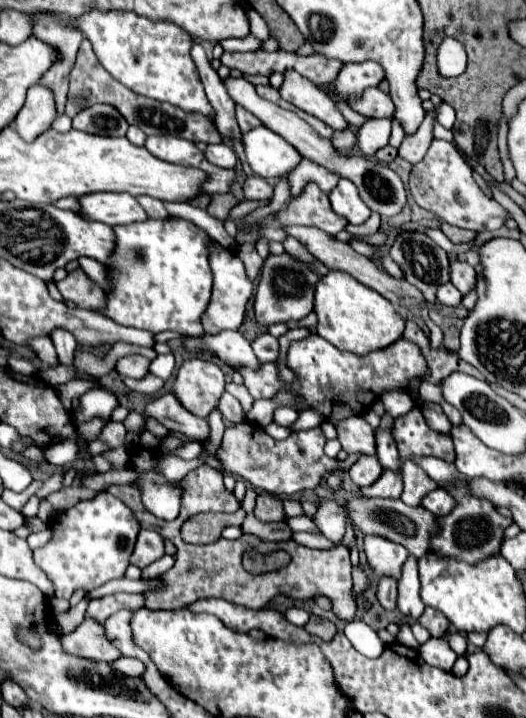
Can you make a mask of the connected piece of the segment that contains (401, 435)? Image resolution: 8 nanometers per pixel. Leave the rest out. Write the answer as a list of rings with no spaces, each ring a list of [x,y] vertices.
[[[413,405],[409,413],[395,419],[393,435],[397,439],[401,461],[421,455],[433,455],[449,463],[455,461],[451,435],[439,435],[437,431],[431,431],[419,405]]]

